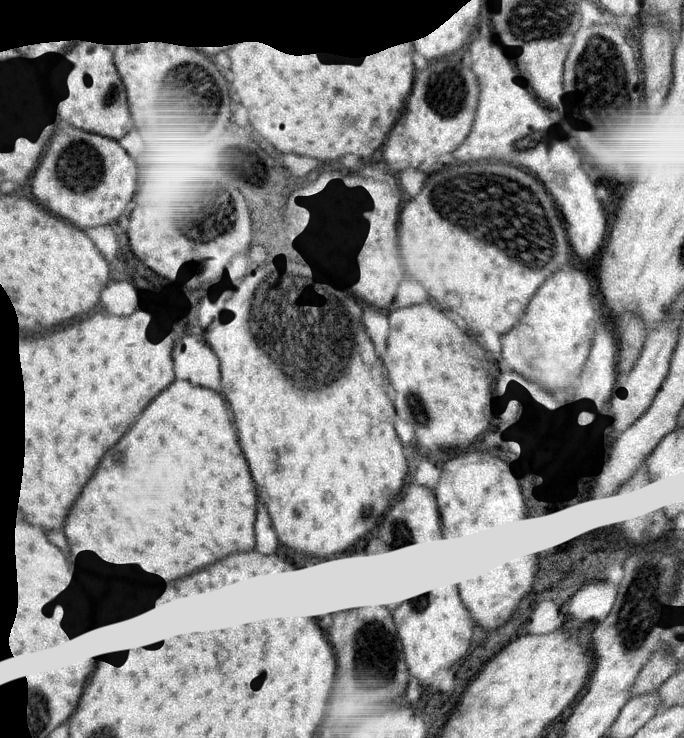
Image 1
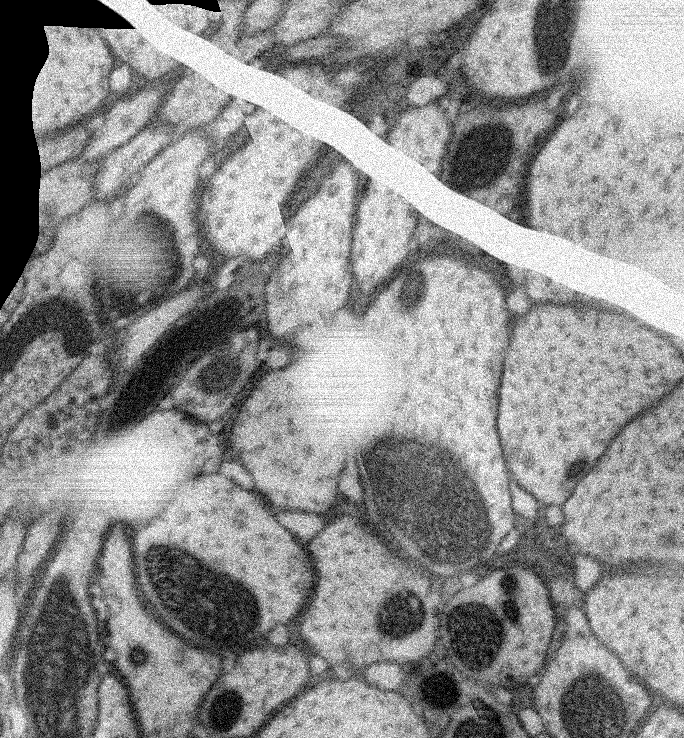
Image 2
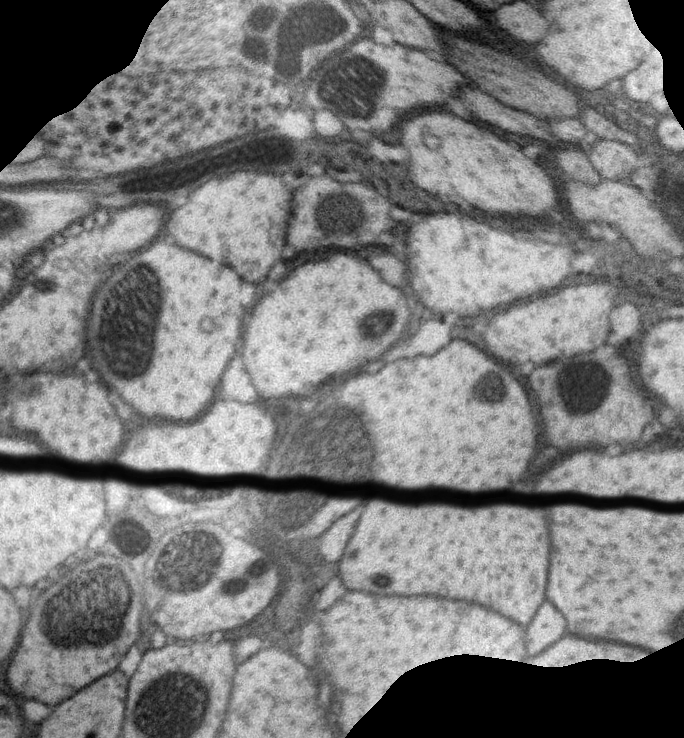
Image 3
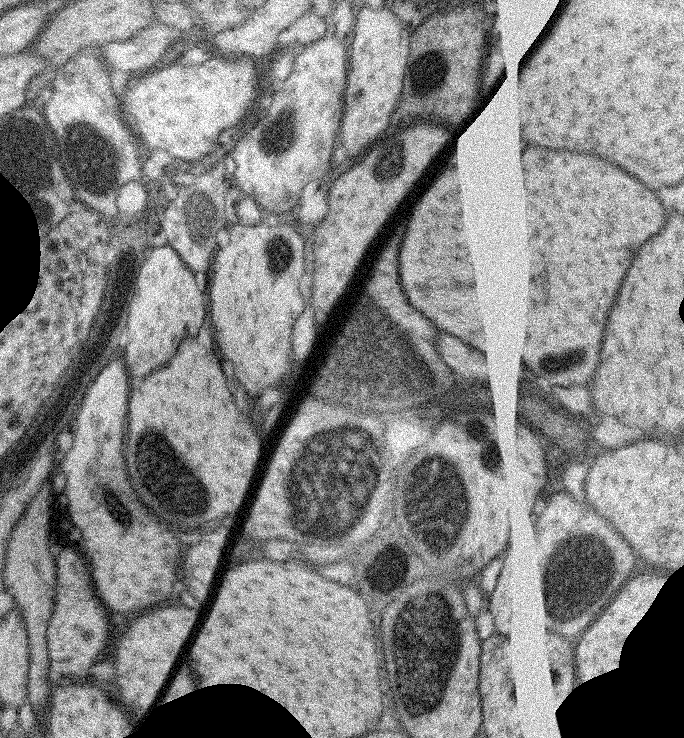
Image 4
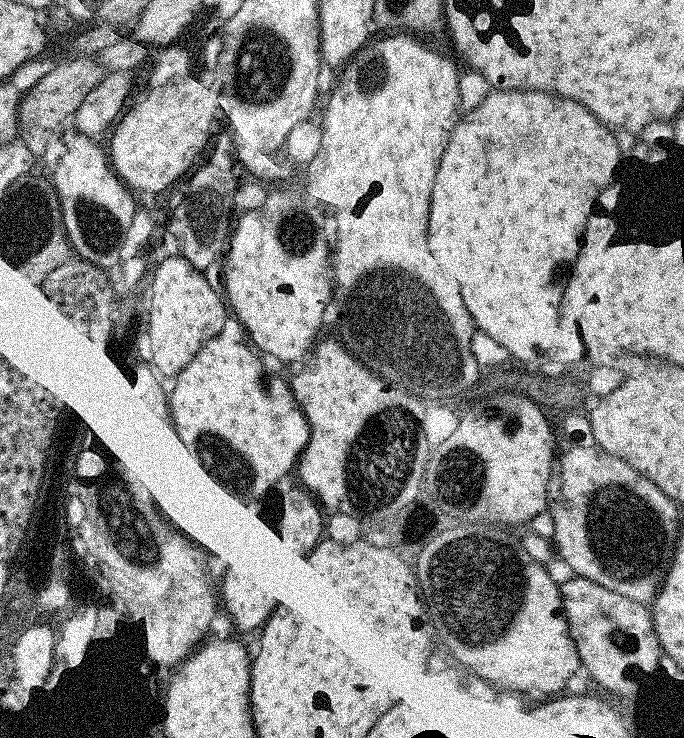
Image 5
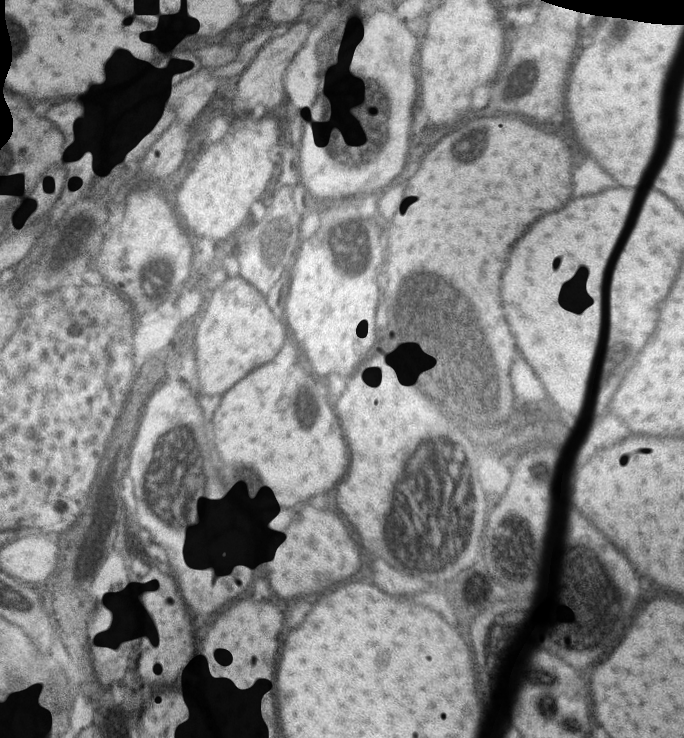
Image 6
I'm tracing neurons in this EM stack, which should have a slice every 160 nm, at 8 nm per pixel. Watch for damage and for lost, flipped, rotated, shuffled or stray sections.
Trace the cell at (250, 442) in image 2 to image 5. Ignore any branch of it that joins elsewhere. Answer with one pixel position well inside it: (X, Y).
(274, 279)

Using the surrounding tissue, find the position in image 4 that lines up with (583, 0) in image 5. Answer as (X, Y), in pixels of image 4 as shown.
(625, 45)

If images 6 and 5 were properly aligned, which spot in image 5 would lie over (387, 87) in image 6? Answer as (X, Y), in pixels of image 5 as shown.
(298, 4)

